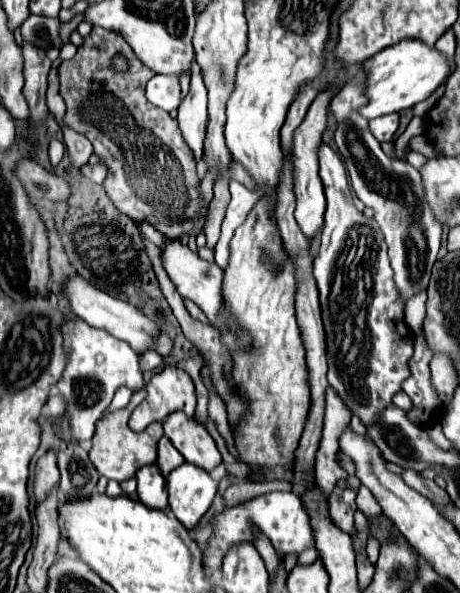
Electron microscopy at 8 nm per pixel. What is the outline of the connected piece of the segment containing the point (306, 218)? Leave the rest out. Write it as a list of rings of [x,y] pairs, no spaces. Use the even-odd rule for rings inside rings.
[[[334,90],[328,92],[320,92],[316,96],[316,100],[312,102],[304,122],[296,128],[294,132],[294,140],[290,146],[290,162],[292,162],[292,178],[294,178],[294,194],[296,194],[296,222],[300,226],[300,230],[304,232],[304,236],[308,240],[314,240],[316,234],[320,234],[320,228],[324,226],[324,212],[326,212],[326,196],[324,196],[324,188],[322,188],[322,180],[318,176],[318,144],[322,140],[322,132],[326,128],[326,108],[332,100]]]

